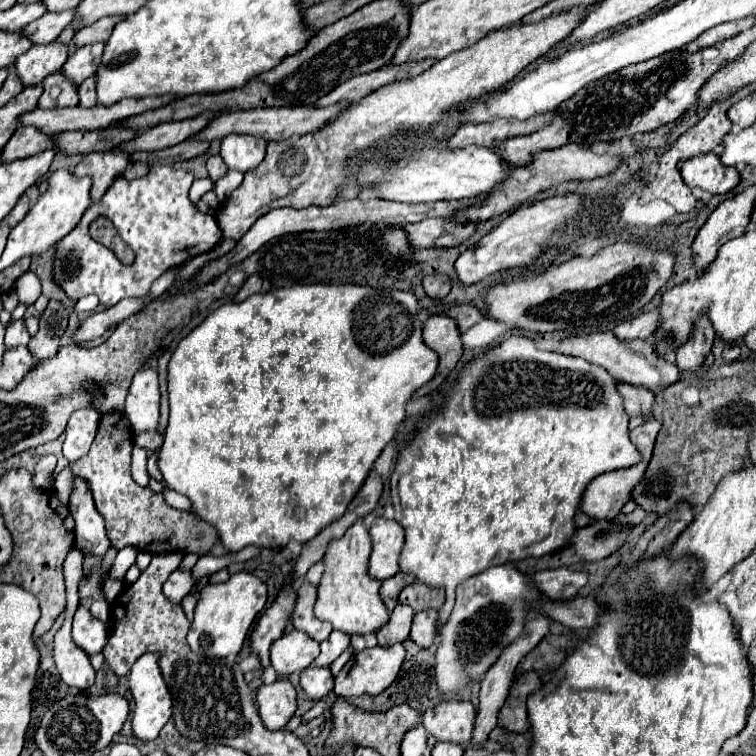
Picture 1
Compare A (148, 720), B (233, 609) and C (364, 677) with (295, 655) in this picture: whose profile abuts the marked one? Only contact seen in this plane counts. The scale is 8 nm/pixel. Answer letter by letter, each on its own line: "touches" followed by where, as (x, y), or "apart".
A: apart
B: apart
C: apart

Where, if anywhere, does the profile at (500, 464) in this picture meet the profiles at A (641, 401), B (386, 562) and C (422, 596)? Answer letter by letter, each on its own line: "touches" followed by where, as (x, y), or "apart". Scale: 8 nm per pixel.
A: touches (622, 399)
B: touches (402, 544)
C: touches (435, 586)

